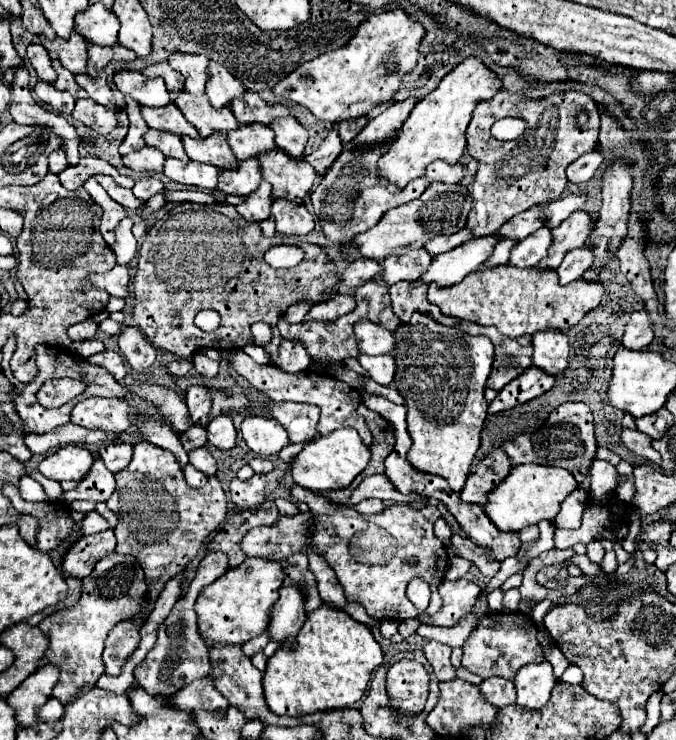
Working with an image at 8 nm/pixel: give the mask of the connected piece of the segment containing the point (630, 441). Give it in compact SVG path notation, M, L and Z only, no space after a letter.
M622 427L620 439L622 439L622 443L624 443L630 451L634 451L636 455L648 459L652 465L660 465L660 453L652 447L652 443L650 443L652 439L650 439L650 437L644 437L644 433L640 433L640 431L636 431L636 429L626 429L626 427Z

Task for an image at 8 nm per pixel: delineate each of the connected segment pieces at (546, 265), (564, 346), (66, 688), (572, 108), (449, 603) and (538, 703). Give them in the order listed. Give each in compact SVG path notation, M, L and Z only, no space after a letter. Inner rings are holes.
M576 211L572 213L568 219L564 219L556 229L552 229L554 241L552 247L548 249L548 257L544 261L540 261L540 269L556 269L566 251L582 247L588 239L588 233L592 233L592 225L596 221L592 219L592 215L588 211Z
M546 329L544 333L532 335L532 365L544 369L550 375L558 375L568 365L568 335L556 333L556 329Z
M110 553L98 561L88 577L82 579L82 597L78 605L62 609L46 617L38 627L48 637L48 651L44 655L46 663L60 669L60 679L52 689L52 697L66 703L80 687L86 683L94 685L104 673L104 661L100 653L104 651L104 641L108 633L126 619L132 619L140 611L140 601L146 593L144 571L134 557Z
M502 89L500 93L496 93L492 99L482 101L476 109L474 109L474 117L466 129L466 149L468 153L480 161L478 173L474 177L474 181L468 185L468 193L474 199L474 207L468 215L468 223L466 227L470 227L474 231L474 237L482 237L482 235L492 235L496 233L496 229L500 229L500 225L504 225L508 219L512 219L514 215L534 207L534 205L546 205L550 201L556 201L560 197L560 193L566 187L566 167L570 163L574 163L580 155L584 155L586 151L592 151L596 139L598 139L598 127L600 127L600 109L596 105L594 99L590 99L588 95L580 93L580 91L566 91L566 93L556 93L550 97L542 97L542 99L526 99L524 93L512 93ZM586 109L590 113L590 121L586 125L576 125L574 117L576 111ZM504 117L522 117L528 121L528 129L524 131L522 137L512 139L512 141L498 141L490 135L490 127L494 121L504 119Z
M444 579L440 583L440 597L444 601L444 605L440 607L440 611L432 617L424 617L422 623L432 623L432 625L456 625L460 623L462 617L466 617L482 592L478 585L474 585L468 579L456 579L456 581L448 581Z
M548 661L524 666L514 679L518 693L516 703L526 709L542 709L550 699L554 683L556 679L552 675L552 665L548 665Z

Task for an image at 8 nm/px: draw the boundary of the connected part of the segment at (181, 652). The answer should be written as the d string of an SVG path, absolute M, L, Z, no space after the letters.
M206 553L202 557L200 565L198 565L196 577L192 579L186 595L182 595L178 599L178 603L174 605L172 613L160 625L160 629L158 629L158 641L156 641L154 649L146 655L146 659L134 671L136 683L142 685L150 695L154 695L154 693L158 693L158 695L176 693L178 689L182 689L184 685L192 683L194 679L202 679L202 677L206 677L206 673L210 673L208 649L204 645L204 639L200 637L200 631L196 629L194 603L196 603L196 597L202 591L202 587L206 587L212 581L216 581L226 569L228 569L228 557L226 557L226 553Z

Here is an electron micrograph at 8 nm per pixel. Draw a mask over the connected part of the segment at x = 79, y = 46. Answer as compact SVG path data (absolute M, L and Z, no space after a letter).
M72 29L72 37L68 41L62 41L62 37L56 37L54 41L48 41L46 37L38 37L40 43L48 49L52 59L60 59L60 63L76 73L84 73L86 67L86 41Z

